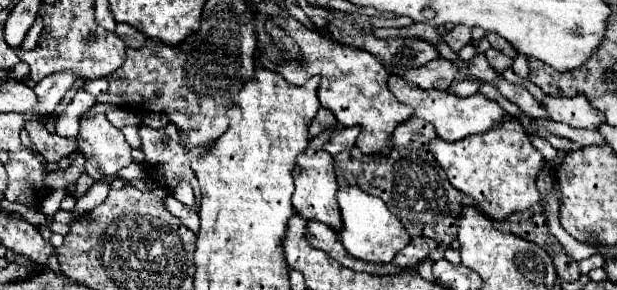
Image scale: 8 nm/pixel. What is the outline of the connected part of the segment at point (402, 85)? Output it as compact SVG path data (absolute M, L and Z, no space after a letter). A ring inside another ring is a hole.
M394 75L390 77L388 87L400 103L410 105L416 111L416 117L432 123L436 127L438 137L444 141L460 141L460 139L474 135L474 133L486 133L488 129L498 127L502 121L506 121L506 117L510 117L496 101L488 99L480 91L476 91L474 95L468 95L468 97L458 97L450 91L420 89L420 87L412 85L410 81L404 81L402 77L394 77ZM484 111L486 111L486 127L484 127Z

